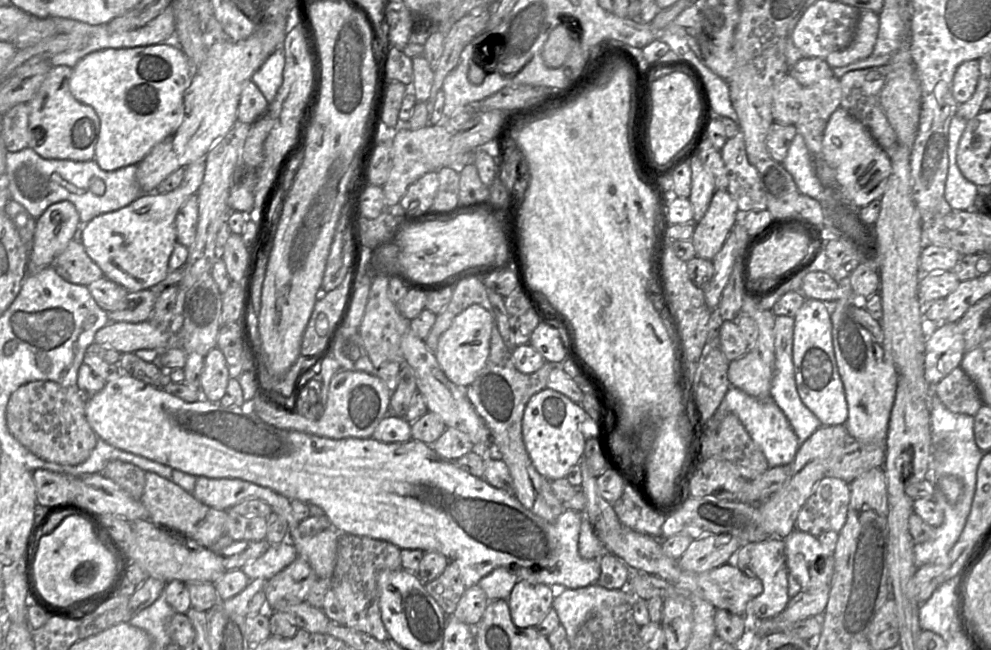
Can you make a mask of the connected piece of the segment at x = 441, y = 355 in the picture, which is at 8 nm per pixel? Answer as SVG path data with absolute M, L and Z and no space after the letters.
M471 305L458 314L449 328L440 336L435 357L445 375L459 388L471 385L485 367L490 353L492 318L479 305Z

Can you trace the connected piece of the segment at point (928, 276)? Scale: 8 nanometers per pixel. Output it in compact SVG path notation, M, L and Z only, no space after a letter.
M952 271L922 273L918 286L918 297L922 304L945 299L959 285L960 281Z

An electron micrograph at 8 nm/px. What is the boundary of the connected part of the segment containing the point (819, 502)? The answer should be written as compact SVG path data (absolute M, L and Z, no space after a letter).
M824 476L799 510L796 528L816 537L828 530L839 533L847 519L850 495L849 483Z

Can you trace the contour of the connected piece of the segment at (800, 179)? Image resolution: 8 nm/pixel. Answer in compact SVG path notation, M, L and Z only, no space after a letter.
M796 134L781 164L792 176L800 194L819 202L823 200L823 188L814 174L811 156L801 134Z

